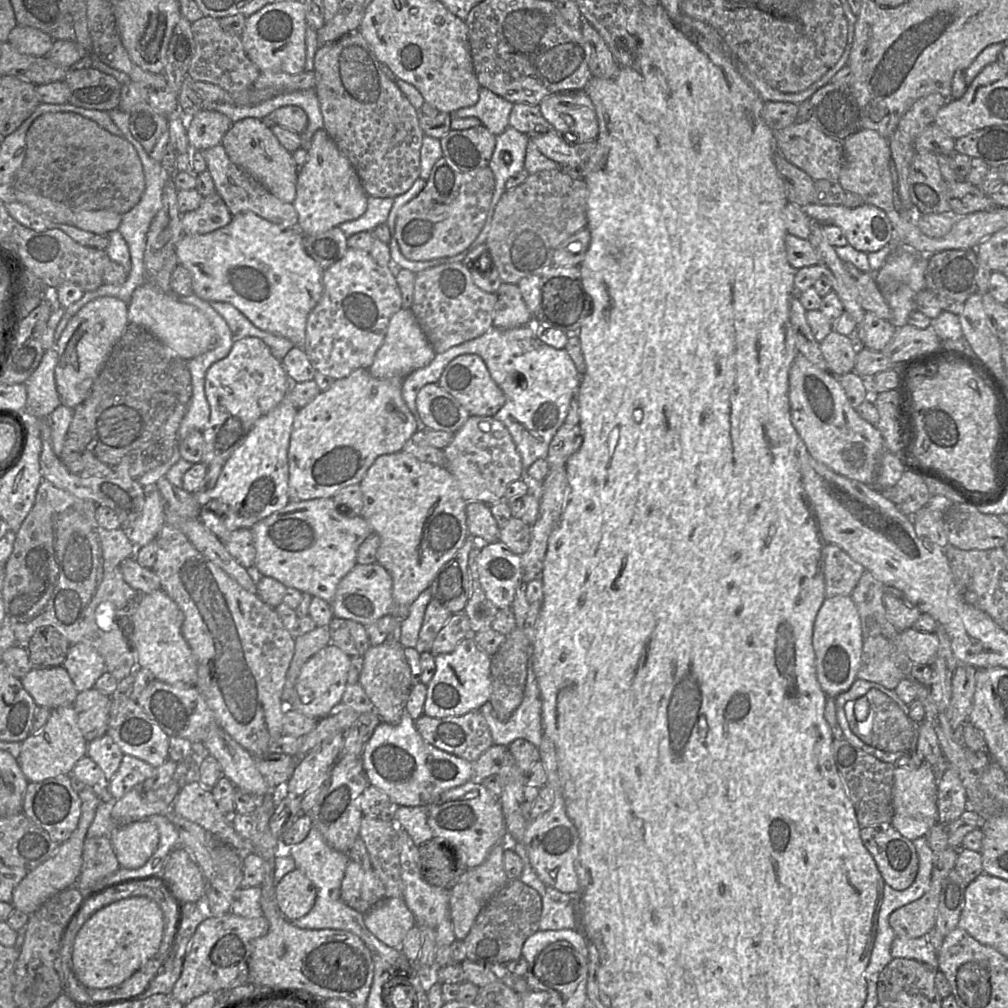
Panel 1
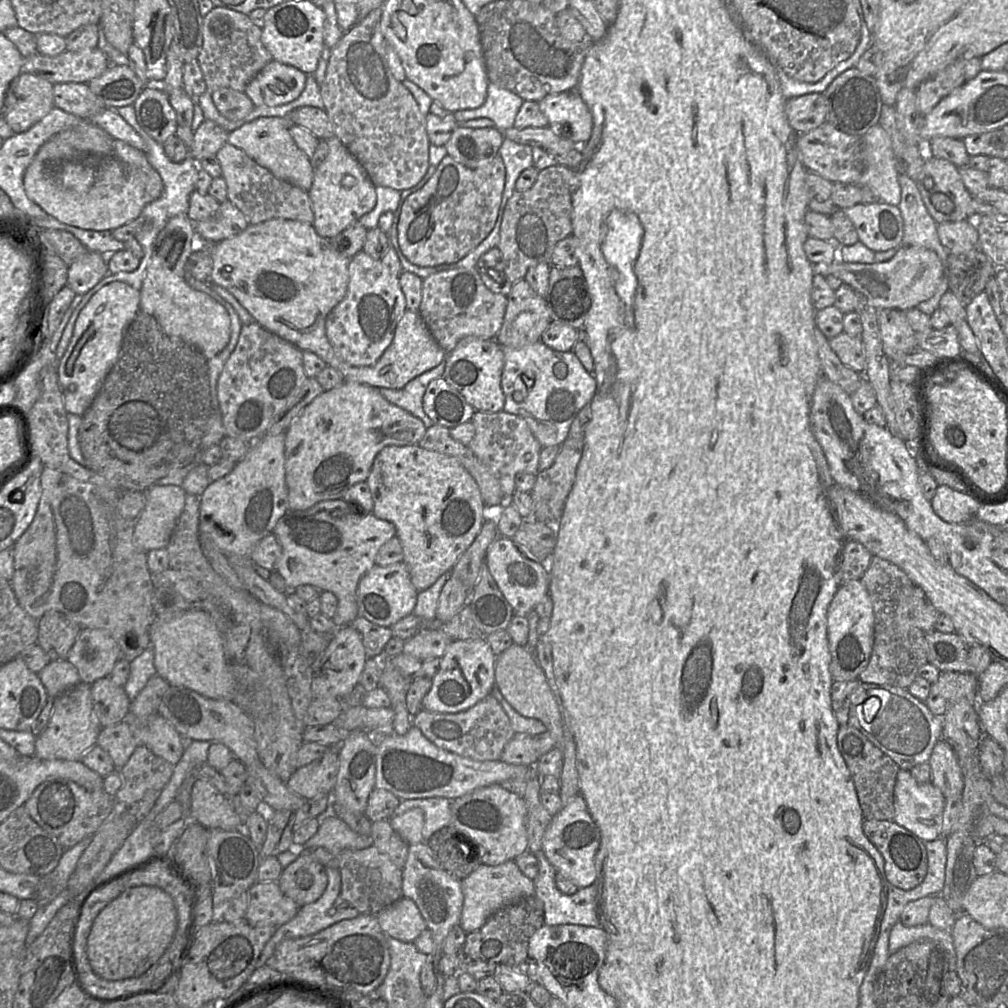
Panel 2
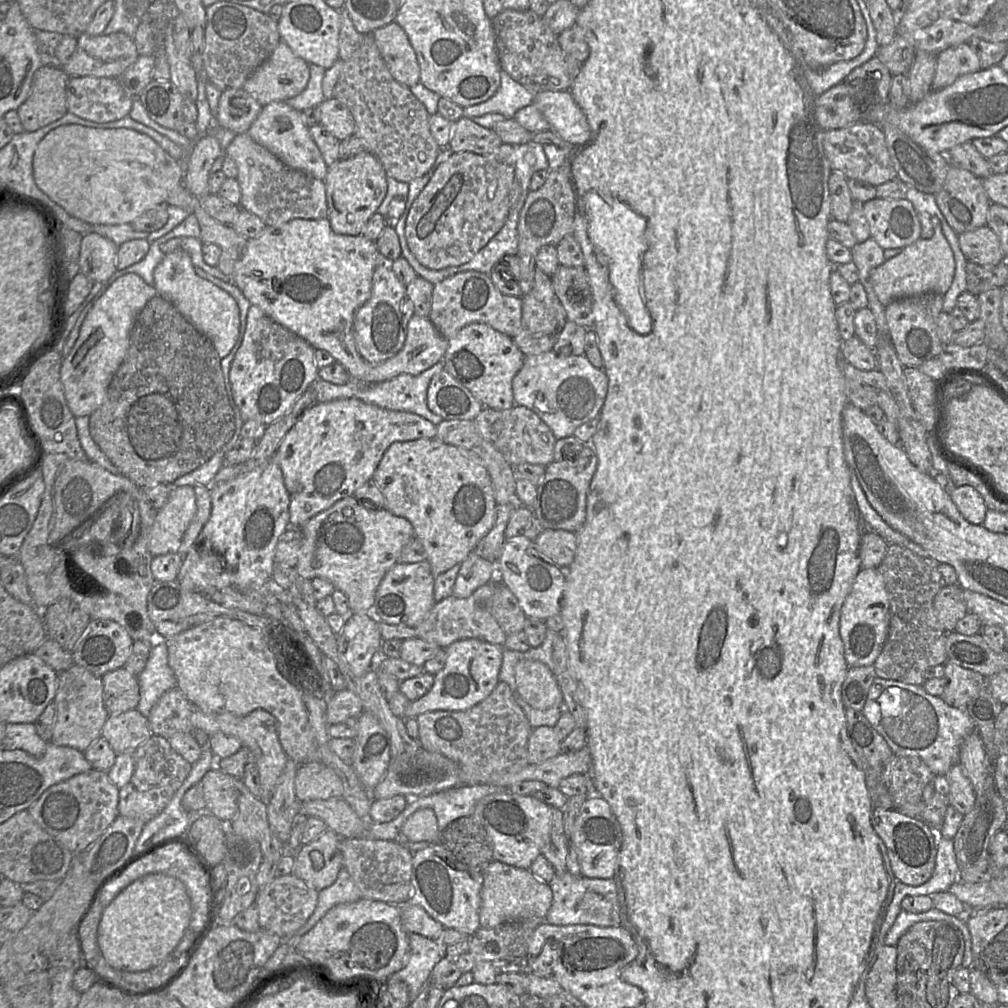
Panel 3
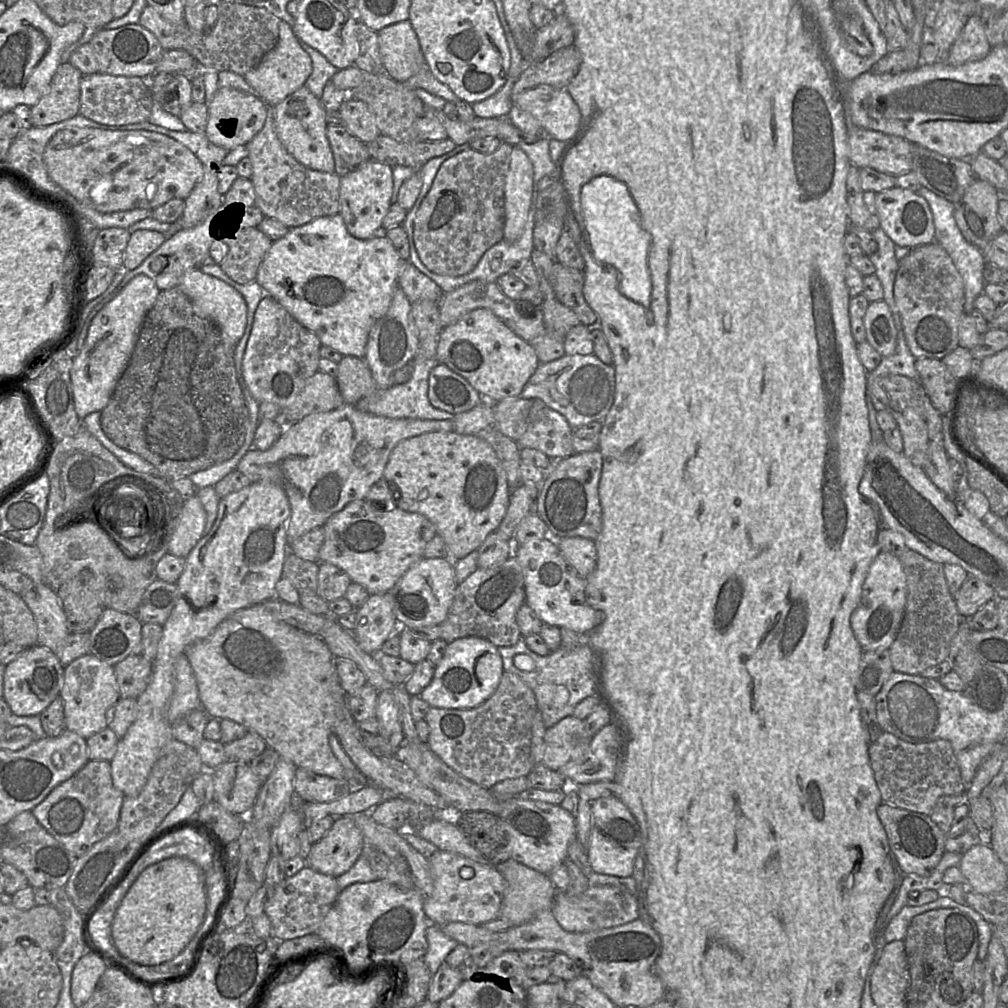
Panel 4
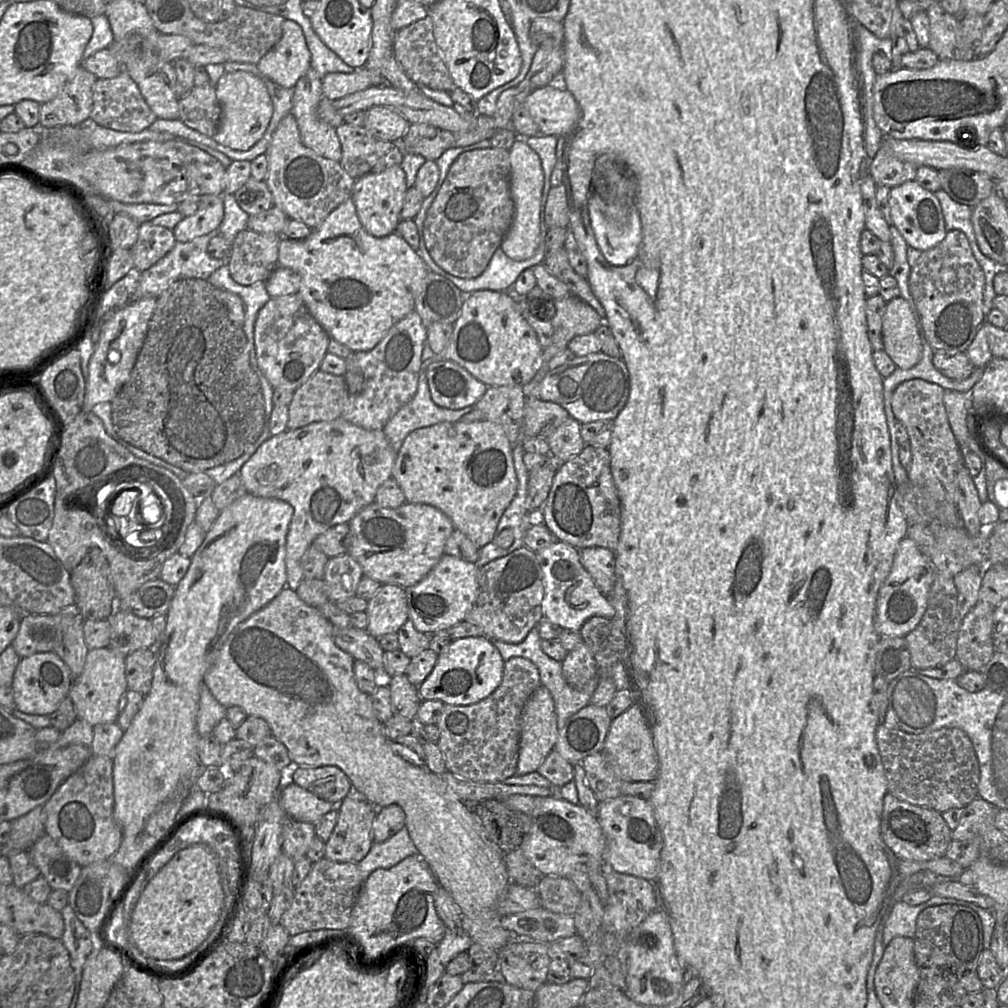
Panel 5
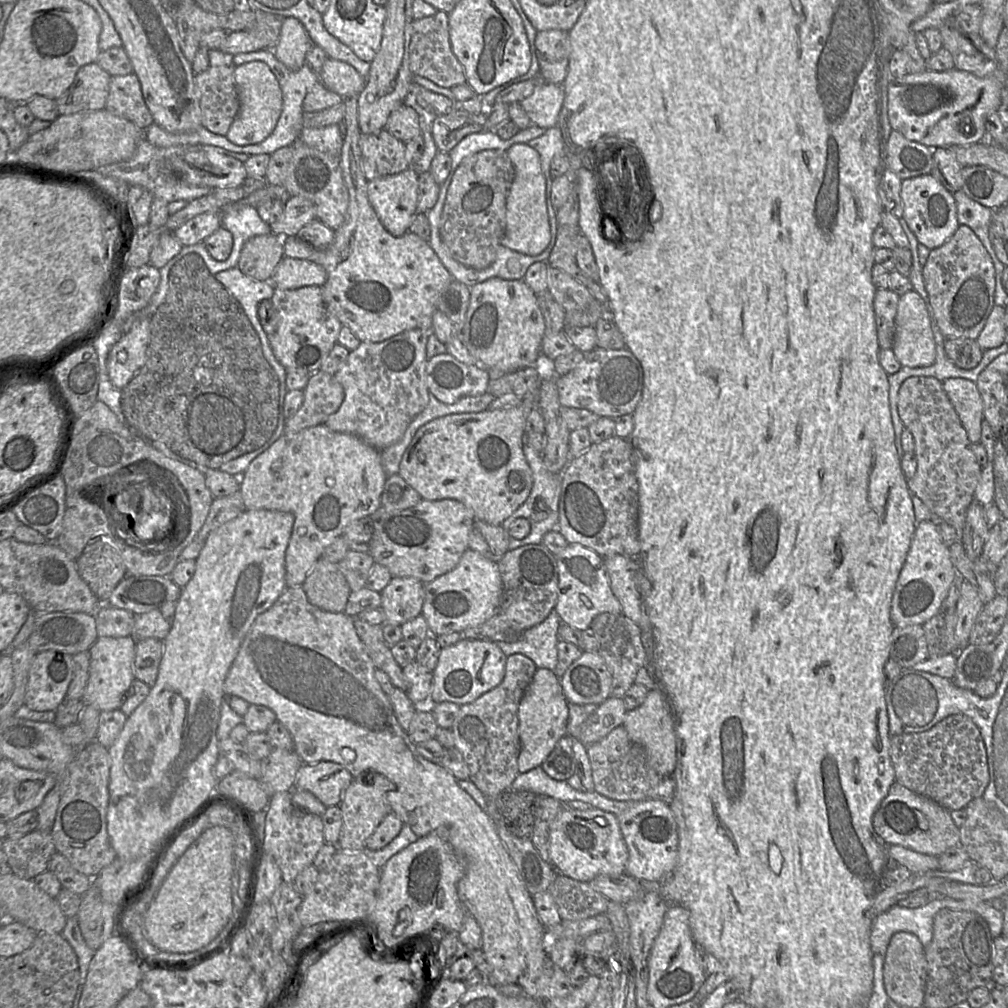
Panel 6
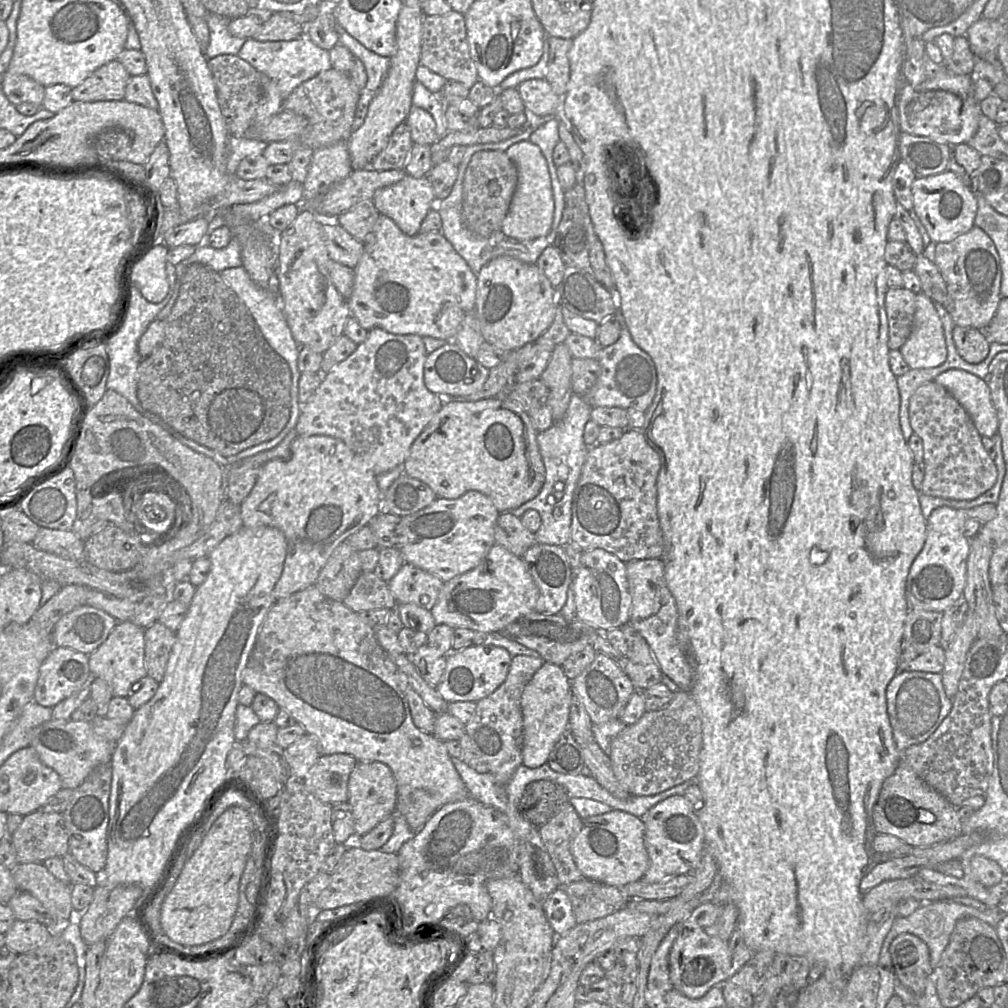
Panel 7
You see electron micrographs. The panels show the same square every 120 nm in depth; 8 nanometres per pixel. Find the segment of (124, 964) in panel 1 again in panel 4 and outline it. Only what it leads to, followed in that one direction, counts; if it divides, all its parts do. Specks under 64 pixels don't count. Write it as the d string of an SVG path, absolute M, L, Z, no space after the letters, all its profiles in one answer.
M171 857L145 869L120 902L111 925L120 956L140 965L159 965L175 958L202 925L207 908L202 869L184 857Z

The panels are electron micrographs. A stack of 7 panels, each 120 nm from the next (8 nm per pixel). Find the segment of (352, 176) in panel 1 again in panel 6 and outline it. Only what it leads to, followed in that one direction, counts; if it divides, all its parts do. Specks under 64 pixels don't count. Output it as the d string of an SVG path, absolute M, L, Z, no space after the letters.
M412 167L369 180L368 198L384 228L393 236L402 236L409 230L413 215L417 213L419 174Z

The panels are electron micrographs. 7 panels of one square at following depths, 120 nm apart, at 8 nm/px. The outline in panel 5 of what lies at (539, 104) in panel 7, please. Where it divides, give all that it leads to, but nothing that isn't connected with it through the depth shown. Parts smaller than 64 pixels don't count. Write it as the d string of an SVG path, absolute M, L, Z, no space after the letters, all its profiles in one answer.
M546 85L534 89L524 100L523 106L537 124L541 135L564 136L578 122L580 108L573 95L562 85Z

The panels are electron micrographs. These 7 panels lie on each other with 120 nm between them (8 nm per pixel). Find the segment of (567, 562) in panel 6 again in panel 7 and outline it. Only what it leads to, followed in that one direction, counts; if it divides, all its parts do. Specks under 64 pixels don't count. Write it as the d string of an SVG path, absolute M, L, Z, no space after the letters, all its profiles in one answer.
M596 548L583 551L581 565L573 569L572 588L576 617L595 629L615 629L630 622L632 597L629 592L626 563L614 554Z

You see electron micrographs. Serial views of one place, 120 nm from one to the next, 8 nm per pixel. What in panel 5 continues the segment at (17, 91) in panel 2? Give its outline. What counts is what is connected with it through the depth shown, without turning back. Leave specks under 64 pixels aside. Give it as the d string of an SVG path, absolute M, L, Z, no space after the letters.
M79 66L57 96L40 104L39 123L45 128L79 125L93 109L93 87L97 77Z

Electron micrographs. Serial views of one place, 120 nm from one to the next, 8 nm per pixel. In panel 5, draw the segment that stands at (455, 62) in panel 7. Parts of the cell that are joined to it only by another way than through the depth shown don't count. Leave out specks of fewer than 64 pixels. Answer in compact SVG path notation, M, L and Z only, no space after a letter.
M427 15L424 19L402 28L395 34L393 54L397 63L416 84L424 84L431 89L448 92L455 88L448 67L434 39L430 16Z

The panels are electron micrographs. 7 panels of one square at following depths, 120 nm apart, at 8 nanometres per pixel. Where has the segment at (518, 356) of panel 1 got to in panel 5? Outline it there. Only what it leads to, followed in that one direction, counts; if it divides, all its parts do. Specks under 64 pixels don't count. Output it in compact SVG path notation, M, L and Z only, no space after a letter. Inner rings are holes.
M599 351L575 356L563 365L550 369L538 386L537 398L563 407L580 424L612 422L625 406L630 392L630 377L625 362ZM421 372L415 394L388 420L383 431L397 453L405 437L413 430L440 422L458 421L472 409L474 405L453 410L435 404L430 395L427 378L424 372Z

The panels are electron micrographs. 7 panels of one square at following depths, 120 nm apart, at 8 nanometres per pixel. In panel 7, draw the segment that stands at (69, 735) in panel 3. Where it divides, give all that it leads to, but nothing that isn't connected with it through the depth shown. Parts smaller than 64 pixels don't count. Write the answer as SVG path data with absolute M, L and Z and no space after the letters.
M128 620L118 622L106 640L88 655L92 676L105 680L112 690L113 697L127 697L147 676L144 629Z

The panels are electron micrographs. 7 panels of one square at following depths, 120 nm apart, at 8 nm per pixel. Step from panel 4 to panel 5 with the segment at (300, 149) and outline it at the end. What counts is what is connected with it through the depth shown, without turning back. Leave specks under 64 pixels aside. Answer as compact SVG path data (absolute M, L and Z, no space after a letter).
M312 68L293 88L290 114L296 119L302 143L325 158L340 161L342 150L336 129L321 120L318 107L323 97L322 79Z

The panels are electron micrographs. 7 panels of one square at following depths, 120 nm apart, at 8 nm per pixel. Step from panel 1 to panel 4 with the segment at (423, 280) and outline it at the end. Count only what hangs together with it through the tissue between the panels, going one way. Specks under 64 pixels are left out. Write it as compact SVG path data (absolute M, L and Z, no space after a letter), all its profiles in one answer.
M473 280L459 286L453 291L444 292L438 302L438 310L443 327L456 322L466 313L477 309L487 308L491 310L509 329L517 336L527 342L531 342L536 337L546 332L543 312L539 305L533 304L526 299L513 300L506 296L496 282Z

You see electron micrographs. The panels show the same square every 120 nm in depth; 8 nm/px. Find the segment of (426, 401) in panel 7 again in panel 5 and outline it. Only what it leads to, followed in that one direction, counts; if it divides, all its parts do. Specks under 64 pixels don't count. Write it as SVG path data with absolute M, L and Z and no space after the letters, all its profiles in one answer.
M412 310L410 313L408 313L405 317L400 319L398 322L396 322L390 330L387 332L387 334L374 346L372 349L368 351L357 351L357 352L352 352L351 355L345 359L346 360L346 368L347 368L347 363L348 364L356 364L359 369L362 371L363 377L364 377L364 382L363 382L363 388L361 389L360 392L356 394L349 394L347 397L347 400L343 406L342 412L340 417L345 419L348 422L351 422L355 425L358 425L360 427L363 427L368 430L381 430L384 428L388 420L404 405L406 404L415 394L418 386L418 379L421 375L421 370L422 370L422 359L421 359L421 354L423 350L423 346L426 342L426 337L427 337L427 330L425 325L423 324L420 316L416 312L416 310Z

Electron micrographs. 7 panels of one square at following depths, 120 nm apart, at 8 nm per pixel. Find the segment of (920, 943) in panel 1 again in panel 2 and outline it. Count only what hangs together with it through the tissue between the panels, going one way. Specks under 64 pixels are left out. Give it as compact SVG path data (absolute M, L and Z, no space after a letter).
M898 921L890 932L889 954L894 954L899 949L921 939L930 939L941 943L942 939L946 937L947 932L951 935L951 931L937 929L929 923L908 927Z

